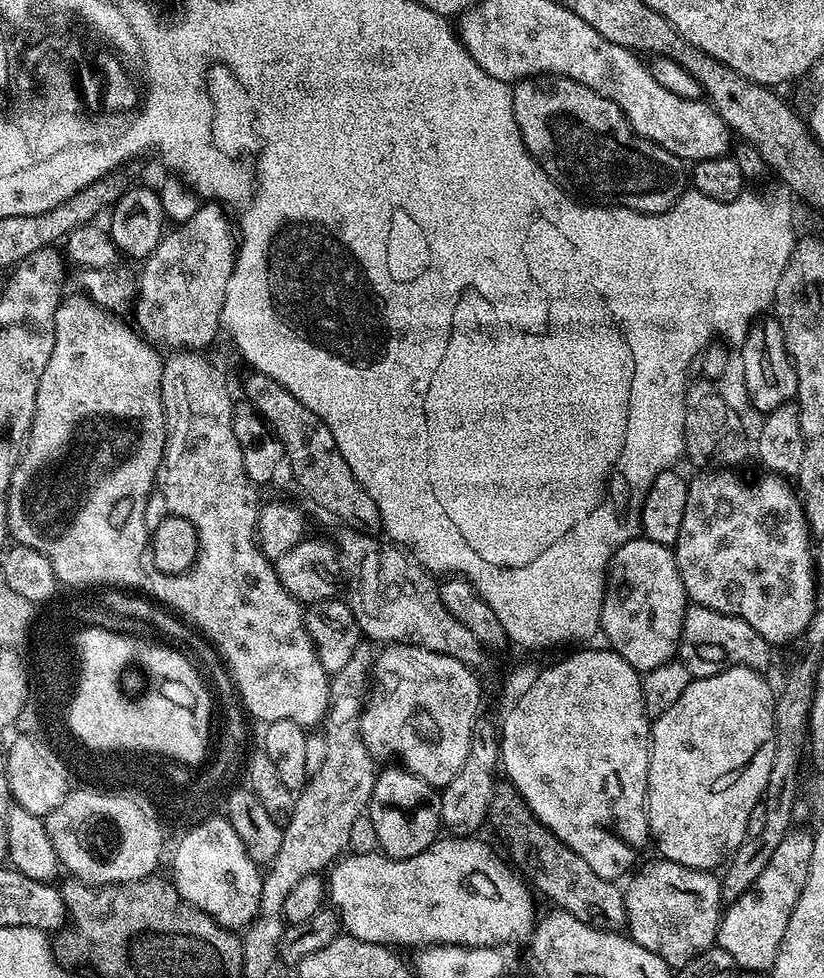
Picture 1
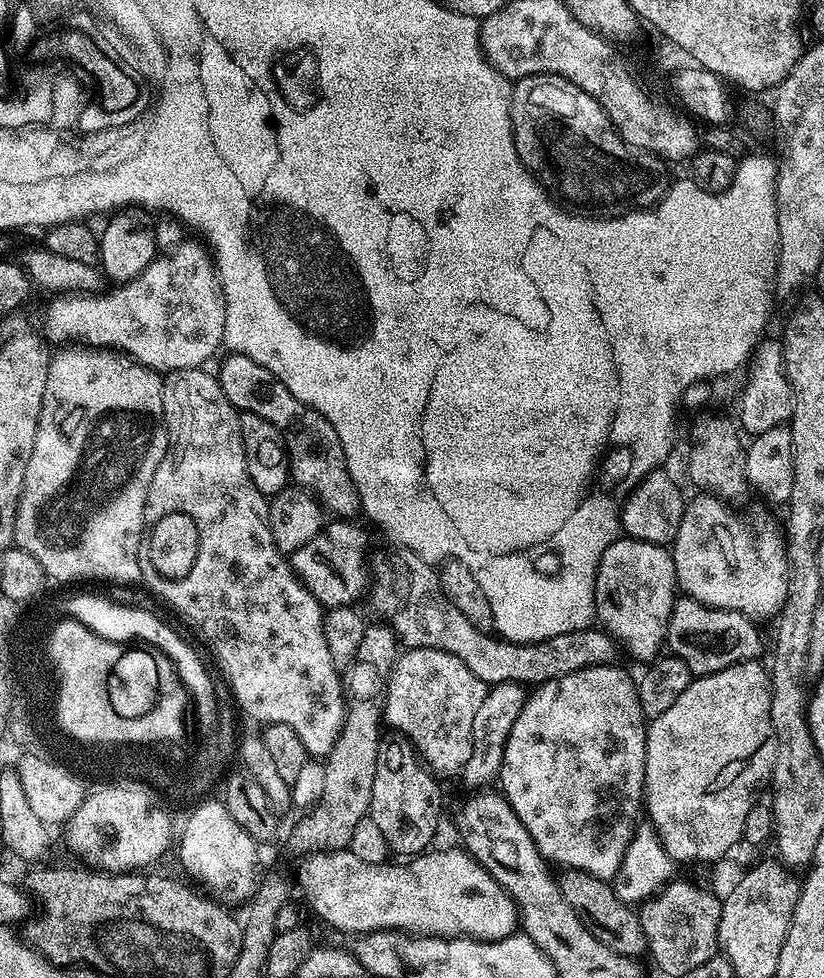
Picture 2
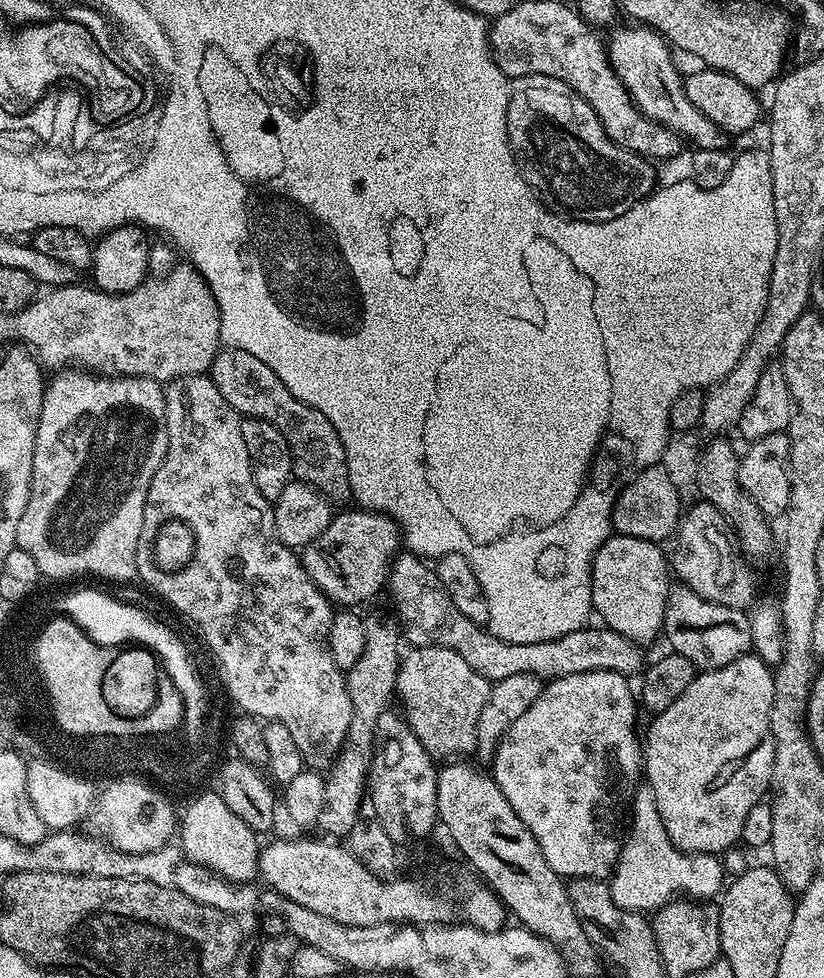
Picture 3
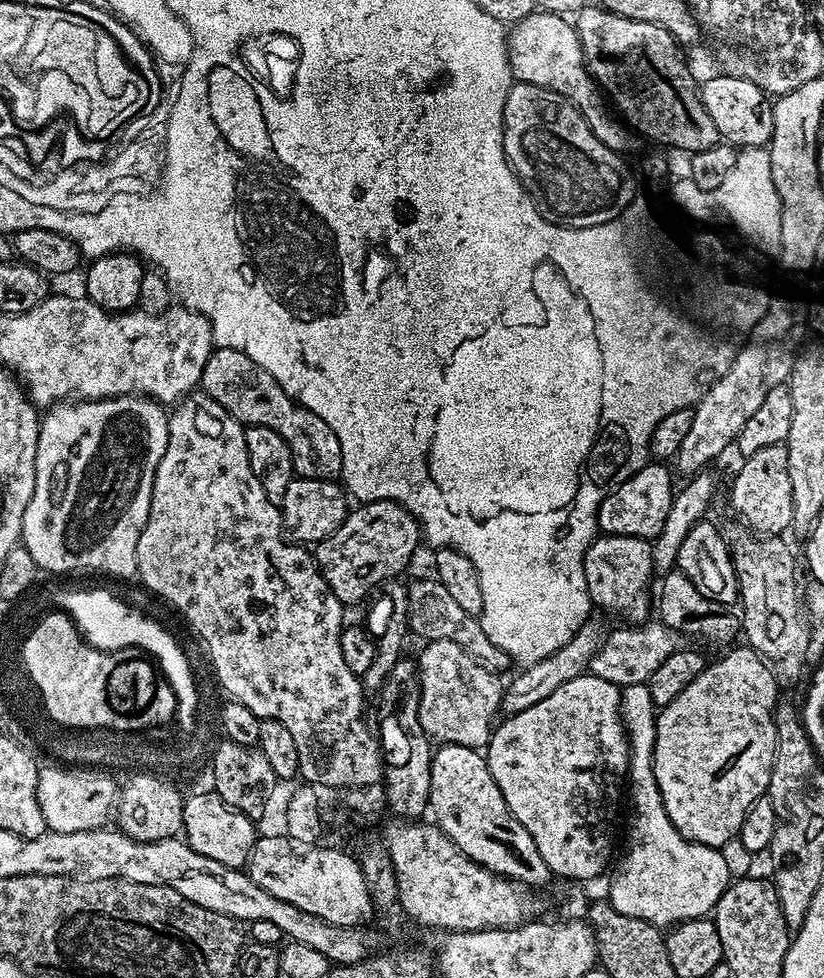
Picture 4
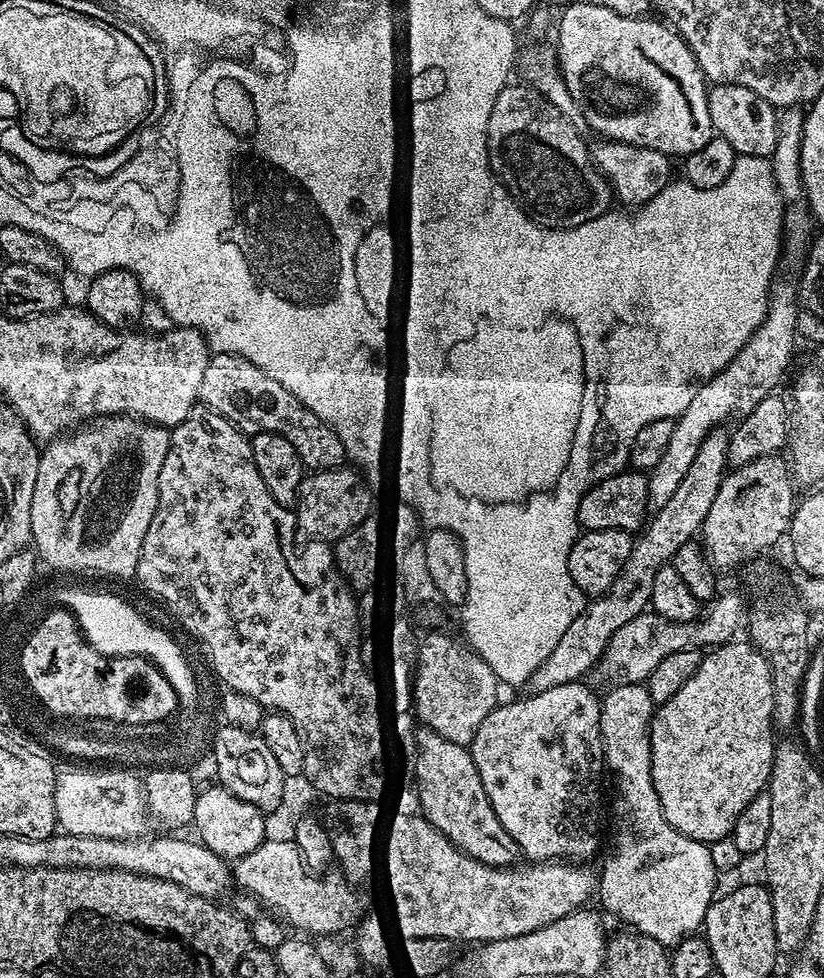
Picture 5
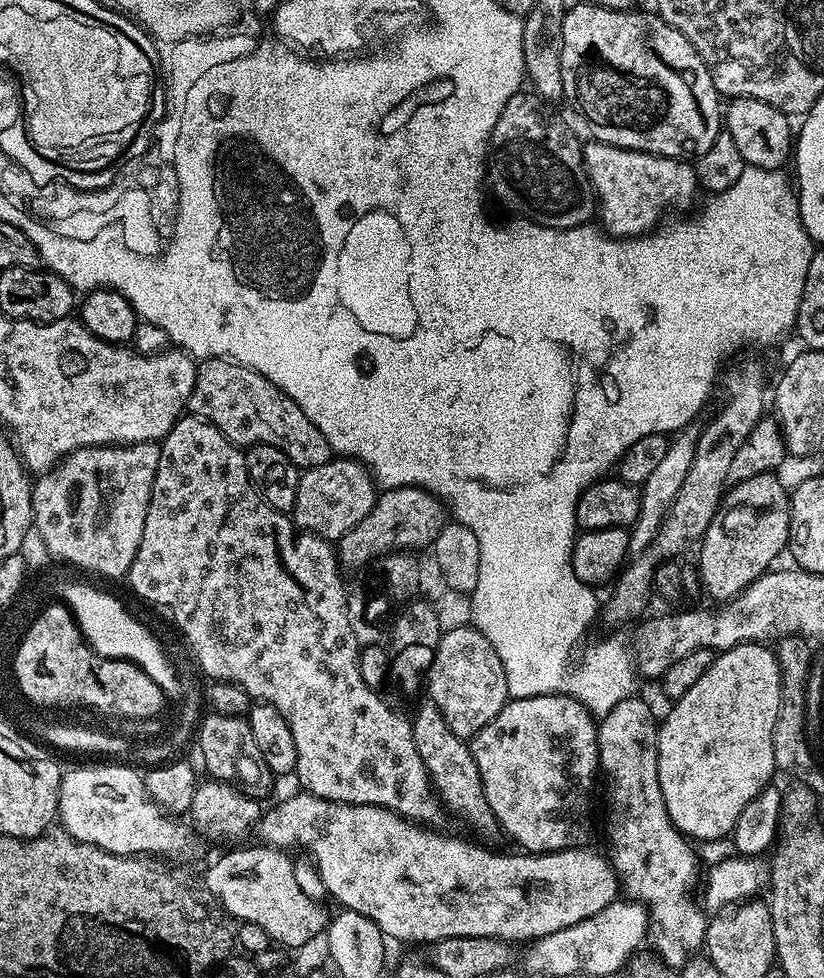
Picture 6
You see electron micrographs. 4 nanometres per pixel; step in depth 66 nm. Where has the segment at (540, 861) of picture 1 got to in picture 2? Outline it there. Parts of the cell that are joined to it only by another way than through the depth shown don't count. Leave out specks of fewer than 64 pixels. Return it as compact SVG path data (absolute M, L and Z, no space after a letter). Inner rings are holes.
M576 868L561 871L561 873L561 876L558 876L558 883L562 898L566 898L566 902L570 902L570 910L574 910L574 914L588 927L590 934L594 934L594 938L598 938L598 942L610 946L610 950L614 950L623 956L639 957L641 955L639 952L643 953L646 948L640 917L629 905L618 898L618 894L613 890L611 883L607 880L594 878L585 872L579 872Z

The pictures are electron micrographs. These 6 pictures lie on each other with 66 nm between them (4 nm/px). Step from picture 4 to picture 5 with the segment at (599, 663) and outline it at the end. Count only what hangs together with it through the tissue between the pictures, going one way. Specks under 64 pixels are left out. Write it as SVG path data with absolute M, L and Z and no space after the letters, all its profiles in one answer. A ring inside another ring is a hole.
M717 595L707 605L706 614L699 620L690 622L674 622L670 618L662 618L656 612L645 610L634 622L626 622L618 634L610 642L610 646L604 652L603 667L608 667L622 684L642 684L648 681L650 674L658 670L670 654L678 654L678 650L712 650L722 644L727 644L739 628L745 627L750 616L749 605L744 605L740 596Z

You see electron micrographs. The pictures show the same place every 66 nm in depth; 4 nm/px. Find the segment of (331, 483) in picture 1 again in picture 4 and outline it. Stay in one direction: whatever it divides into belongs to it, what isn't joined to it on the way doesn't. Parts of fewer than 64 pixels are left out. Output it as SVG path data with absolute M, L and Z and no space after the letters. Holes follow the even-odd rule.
M229 348L213 350L202 370L199 387L241 424L261 424L277 432L286 446L290 446L292 467L297 477L336 480L340 476L342 446L338 442L338 434L334 434L318 414L297 404L266 370L262 370L262 366L258 366L258 362L250 362L246 354Z

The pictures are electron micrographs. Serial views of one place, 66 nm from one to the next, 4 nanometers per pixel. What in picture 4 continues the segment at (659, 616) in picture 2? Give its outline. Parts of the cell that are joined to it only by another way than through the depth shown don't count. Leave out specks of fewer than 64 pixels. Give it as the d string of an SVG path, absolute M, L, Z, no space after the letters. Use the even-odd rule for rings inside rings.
M600 534L584 555L585 589L597 609L605 608L632 626L643 624L649 619L648 611L654 608L653 597L648 597L652 568L654 548L647 539Z

